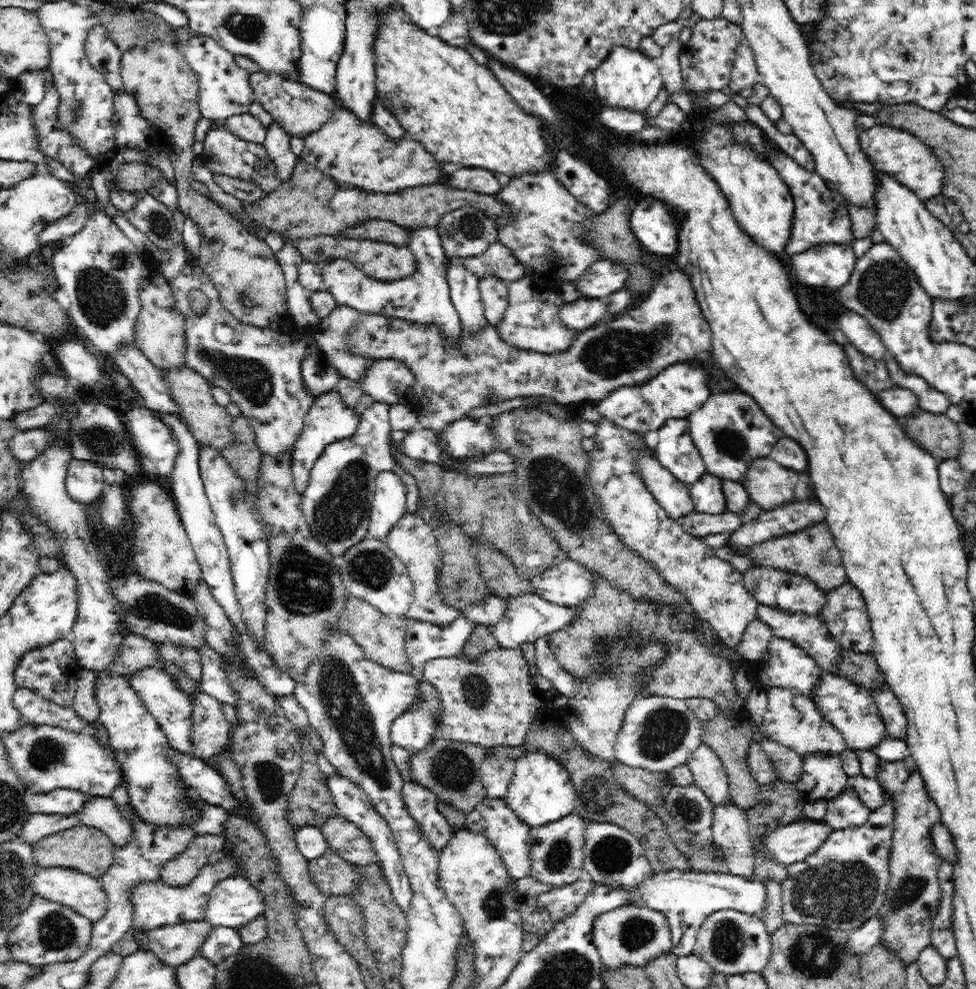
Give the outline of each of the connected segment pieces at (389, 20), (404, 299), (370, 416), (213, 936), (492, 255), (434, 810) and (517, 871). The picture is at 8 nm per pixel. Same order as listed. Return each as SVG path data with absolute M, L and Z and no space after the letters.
M394 4L380 14L373 49L378 97L385 100L390 92L400 90L410 96L400 98L406 110L396 110L395 117L406 134L422 143L437 161L468 168L483 168L512 178L550 169L553 158L548 152L538 117L518 106L495 74L488 67L474 61L464 47L450 45L438 35L428 35L426 31L414 26L408 15L400 11L400 6Z
M425 227L410 230L411 236L407 248L414 253L414 273L401 280L380 282L369 278L348 260L336 258L330 262L320 262L324 290L328 291L338 305L349 306L354 310L382 314L387 317L399 318L418 323L422 326L436 326L439 335L447 340L448 344L460 344L462 340L461 320L449 291L450 263L446 256L441 237L436 228Z
M341 377L335 388L344 403L356 413L361 411L361 420L354 436L329 444L310 471L310 480L301 494L301 509L306 522L319 543L328 546L332 556L345 554L348 546L354 546L366 536L370 524L369 512L376 488L378 472L389 470L401 473L397 462L389 451L389 438L392 431L412 431L419 428L419 420L409 405L386 404L375 401L370 406L360 408L359 398L364 392L359 382Z
M214 927L201 946L200 953L206 960L221 964L227 957L236 955L244 946L236 928Z
M493 243L482 254L463 260L464 267L477 278L498 277L507 284L526 277L526 267L522 267L516 256L502 243Z
M410 780L403 784L401 793L409 814L415 819L422 833L428 837L432 847L441 851L452 838L453 830L438 811L439 799L436 794L420 783Z
M484 797L484 800L476 805L475 810L467 814L465 829L483 834L490 840L514 881L530 877L530 841L528 841L530 835L528 834L531 828L518 819L504 798Z

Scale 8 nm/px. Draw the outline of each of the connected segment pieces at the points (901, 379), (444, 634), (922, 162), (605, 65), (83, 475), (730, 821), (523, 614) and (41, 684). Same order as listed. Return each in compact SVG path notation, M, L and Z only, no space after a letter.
M893 356L886 357L886 367L890 379L898 387L910 389L918 397L920 408L934 414L946 413L952 405L939 390L934 390L921 376L914 376L913 372L904 372Z
M405 616L405 618L407 620L405 651L412 667L411 674L420 680L423 678L422 670L425 662L433 658L446 658L461 654L464 644L466 644L468 637L472 634L472 630L474 630L474 626L477 626L475 622L466 619L464 616L460 616L446 625L412 620L409 616Z
M877 124L872 128L860 130L859 143L874 168L883 174L892 175L904 187L908 187L922 201L934 199L942 192L944 167L938 162L930 147L902 128Z
M614 47L608 58L593 72L595 92L611 107L644 113L663 87L659 72L656 60L645 55L642 50Z
M70 459L66 475L67 495L82 504L97 504L106 489L102 469L92 461Z
M731 799L726 804L713 808L712 838L716 844L725 848L727 872L734 876L743 876L746 880L754 879L754 857L750 841L749 825L744 808L738 808Z
M535 592L520 593L518 596L507 598L506 609L502 618L489 627L500 649L521 648L523 644L533 643L538 637L549 636L550 633L566 628L570 620L574 620L573 607L561 607L558 604L548 602Z
M58 639L45 647L26 651L21 656L21 661L18 661L14 671L14 679L18 688L30 688L59 706L73 708L79 668L72 640Z

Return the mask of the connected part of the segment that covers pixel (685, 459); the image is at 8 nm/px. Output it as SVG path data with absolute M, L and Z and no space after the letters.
M670 418L657 430L658 444L652 449L656 460L686 485L707 473L699 450L691 437L687 419Z

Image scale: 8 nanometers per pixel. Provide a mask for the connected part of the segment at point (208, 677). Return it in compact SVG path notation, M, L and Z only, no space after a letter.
M207 643L202 644L198 651L202 661L201 681L198 684L198 690L218 699L222 704L238 707L239 696L231 688L222 657Z

